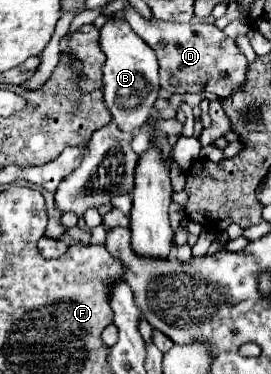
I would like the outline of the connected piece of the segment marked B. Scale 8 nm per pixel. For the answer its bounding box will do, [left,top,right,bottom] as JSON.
[100,19,158,133]

